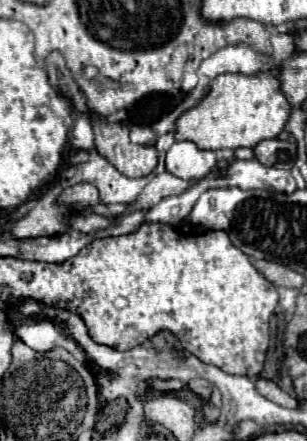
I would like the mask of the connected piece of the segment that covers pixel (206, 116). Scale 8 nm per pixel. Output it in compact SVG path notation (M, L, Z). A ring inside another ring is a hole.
M271 68L271 70L261 70L253 76L245 76L245 74L221 74L213 80L213 86L209 90L209 94L191 110L187 110L179 120L177 120L177 132L175 138L177 140L191 140L195 142L199 148L203 150L221 150L221 148L229 148L229 150L237 150L241 146L257 146L261 140L267 138L277 138L279 132L285 128L287 120L289 120L289 112L291 112L291 104L289 100L283 96L281 92L281 80L279 80L279 68Z

